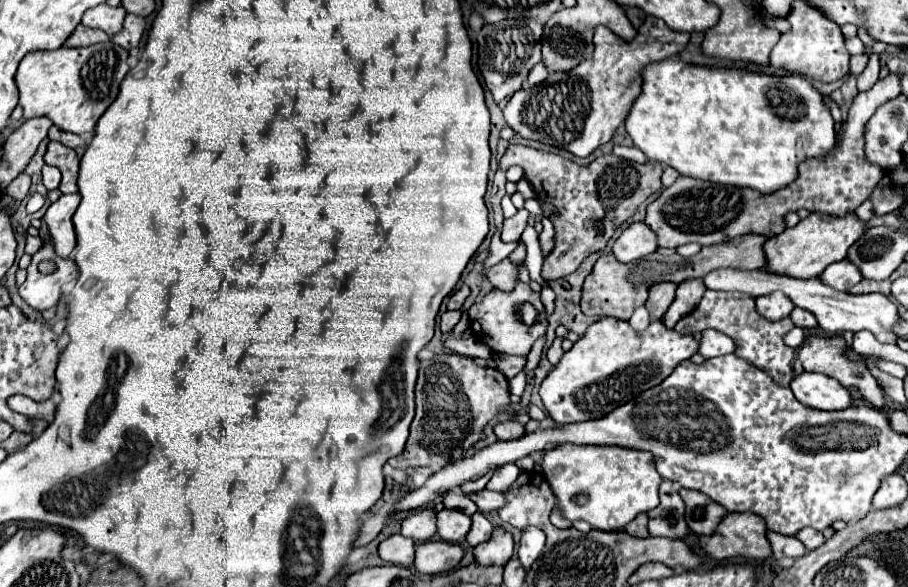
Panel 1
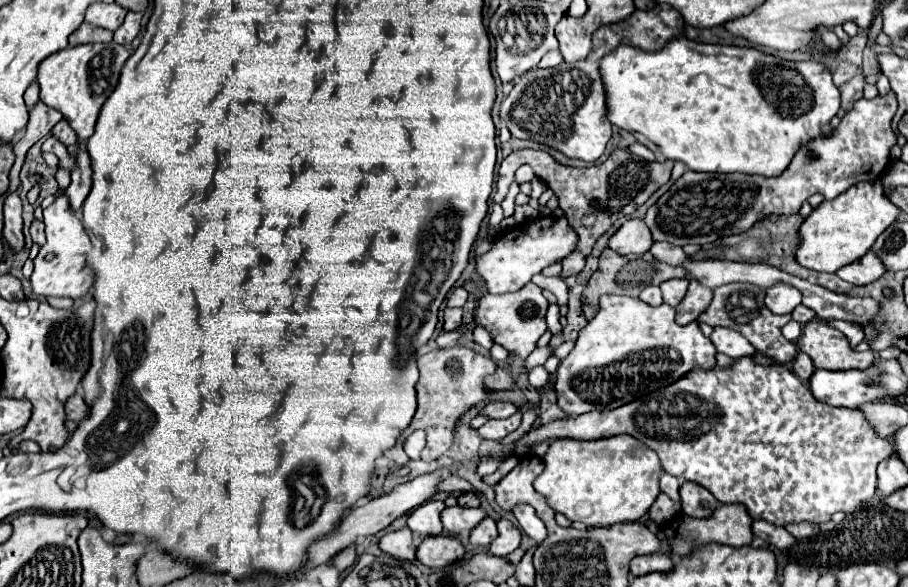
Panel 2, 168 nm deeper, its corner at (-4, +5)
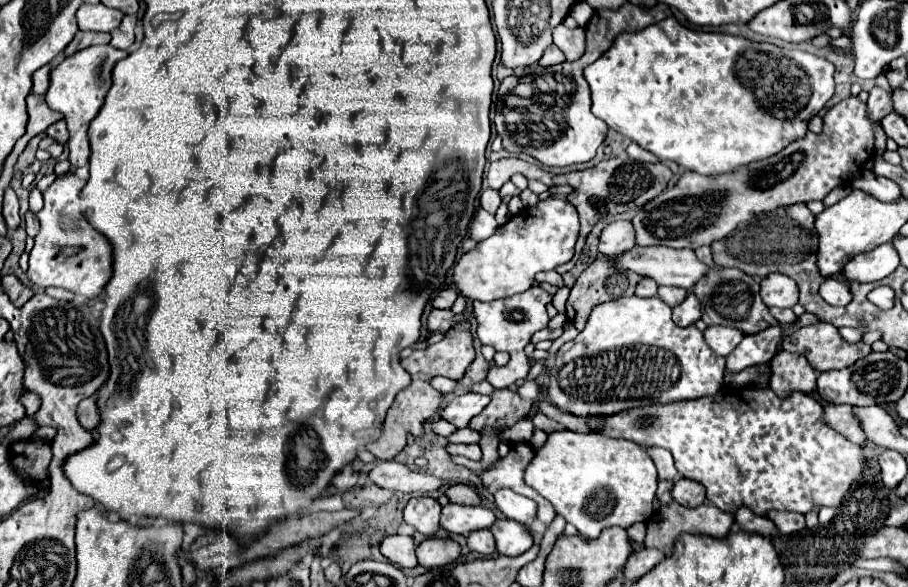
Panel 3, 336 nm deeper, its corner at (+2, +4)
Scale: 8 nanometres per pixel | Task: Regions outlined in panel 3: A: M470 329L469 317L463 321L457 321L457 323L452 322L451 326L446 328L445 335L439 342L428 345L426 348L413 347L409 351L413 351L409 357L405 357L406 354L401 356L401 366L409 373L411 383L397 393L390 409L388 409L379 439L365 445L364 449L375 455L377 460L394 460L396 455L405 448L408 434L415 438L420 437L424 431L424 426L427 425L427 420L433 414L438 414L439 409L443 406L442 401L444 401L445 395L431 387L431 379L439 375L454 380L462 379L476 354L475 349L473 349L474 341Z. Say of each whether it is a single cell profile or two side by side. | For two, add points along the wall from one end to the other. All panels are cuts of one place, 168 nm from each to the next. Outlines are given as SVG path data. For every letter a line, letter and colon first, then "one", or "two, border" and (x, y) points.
A: one

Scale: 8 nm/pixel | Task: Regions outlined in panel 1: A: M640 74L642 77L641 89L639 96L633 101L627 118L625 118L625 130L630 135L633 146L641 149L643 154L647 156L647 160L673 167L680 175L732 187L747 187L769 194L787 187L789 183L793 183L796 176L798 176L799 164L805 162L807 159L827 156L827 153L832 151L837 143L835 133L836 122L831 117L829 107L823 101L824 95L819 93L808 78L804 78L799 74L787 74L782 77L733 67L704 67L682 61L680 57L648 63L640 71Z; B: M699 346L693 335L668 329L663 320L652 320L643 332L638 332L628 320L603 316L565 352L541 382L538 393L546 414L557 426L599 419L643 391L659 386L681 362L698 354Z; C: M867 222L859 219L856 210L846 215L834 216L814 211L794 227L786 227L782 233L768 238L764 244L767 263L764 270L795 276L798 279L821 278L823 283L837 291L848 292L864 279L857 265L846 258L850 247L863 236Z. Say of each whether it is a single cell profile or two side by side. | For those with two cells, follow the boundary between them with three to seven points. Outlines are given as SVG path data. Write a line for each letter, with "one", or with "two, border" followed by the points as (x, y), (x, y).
A: one
B: one
C: two, border (845, 258), (832, 262), (819, 275), (820, 277)

